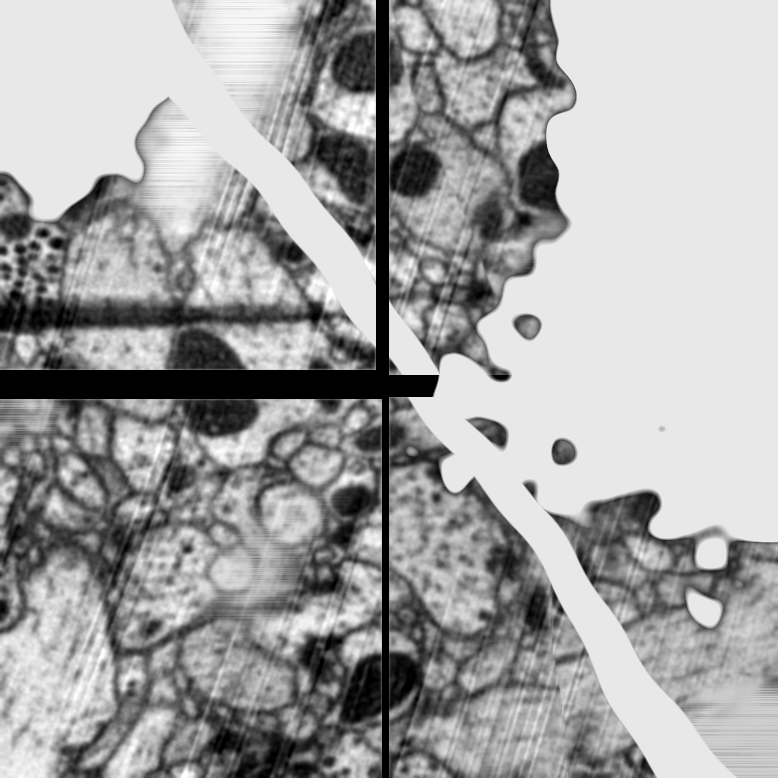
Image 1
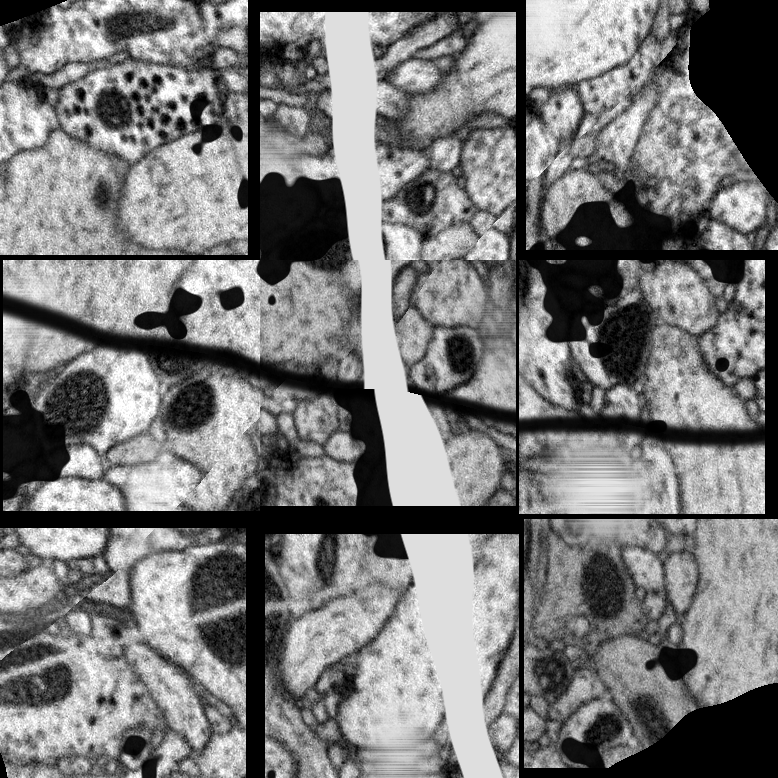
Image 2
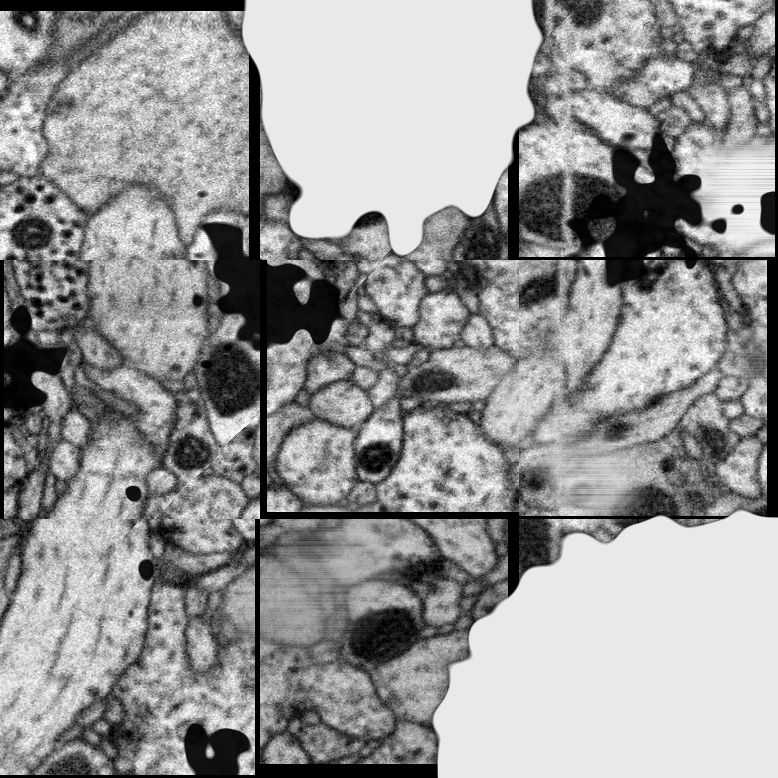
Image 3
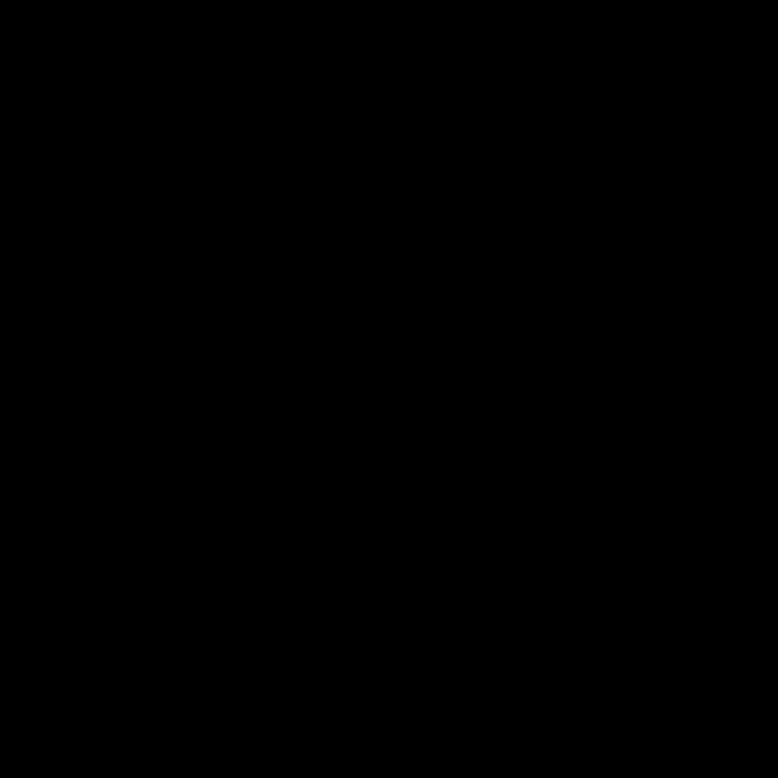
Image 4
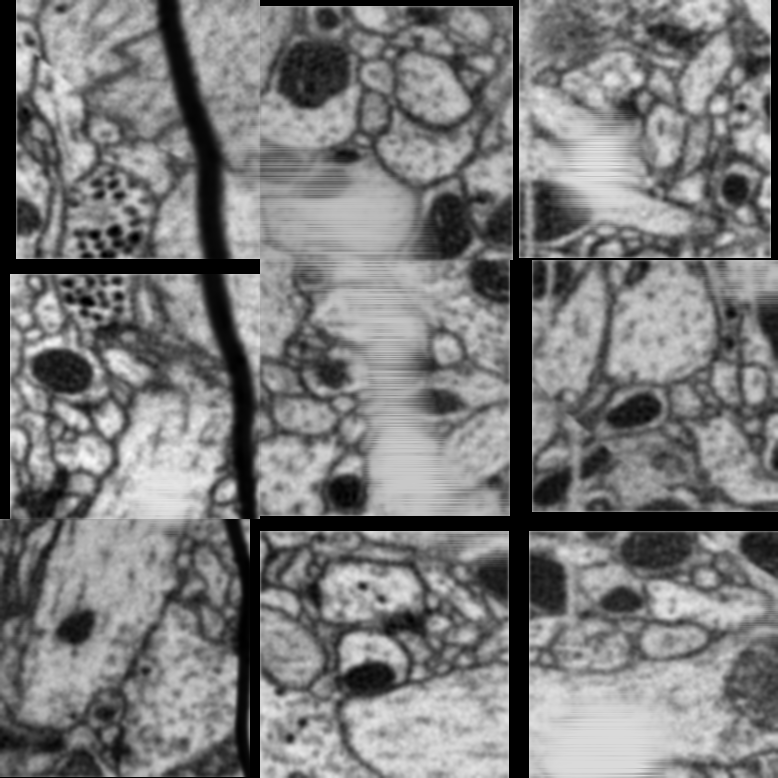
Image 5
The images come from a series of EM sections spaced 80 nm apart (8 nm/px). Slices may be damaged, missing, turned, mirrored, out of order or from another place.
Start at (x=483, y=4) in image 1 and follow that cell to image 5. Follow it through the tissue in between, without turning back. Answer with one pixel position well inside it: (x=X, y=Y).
(x=428, y=90)

